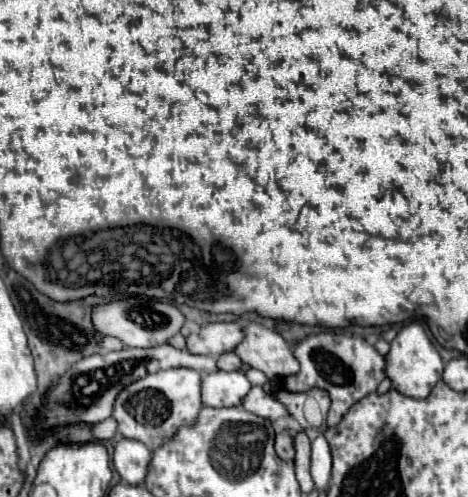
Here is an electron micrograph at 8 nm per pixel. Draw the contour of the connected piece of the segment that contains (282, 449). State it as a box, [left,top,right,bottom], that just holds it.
[276,434,294,460]

